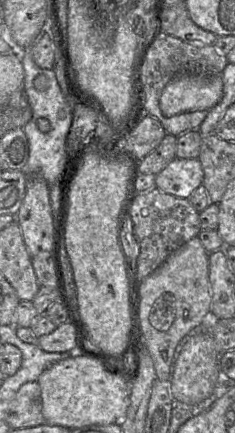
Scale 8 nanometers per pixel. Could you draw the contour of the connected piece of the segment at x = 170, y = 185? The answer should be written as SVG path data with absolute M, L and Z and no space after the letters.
M198 158L173 159L155 178L160 191L188 199L204 181L204 172Z

